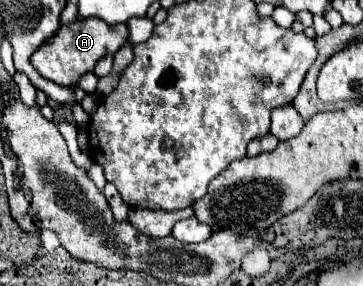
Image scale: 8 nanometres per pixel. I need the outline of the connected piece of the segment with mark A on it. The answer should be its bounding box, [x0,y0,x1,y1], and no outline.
[31,17,127,85]

